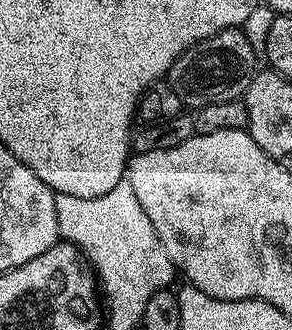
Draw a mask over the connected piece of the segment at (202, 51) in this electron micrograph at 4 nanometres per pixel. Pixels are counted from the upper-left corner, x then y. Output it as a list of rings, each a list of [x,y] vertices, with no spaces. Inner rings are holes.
[[[227,28],[202,42],[187,48],[176,61],[166,77],[166,83],[178,94],[181,105],[195,110],[210,102],[230,102],[243,97],[255,78],[258,65],[258,49],[246,38],[240,28]]]

